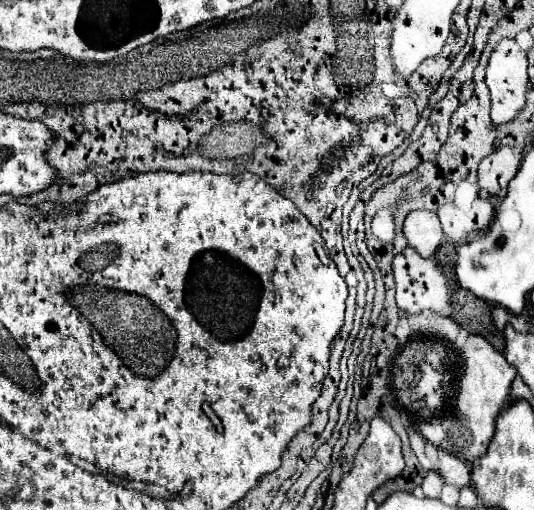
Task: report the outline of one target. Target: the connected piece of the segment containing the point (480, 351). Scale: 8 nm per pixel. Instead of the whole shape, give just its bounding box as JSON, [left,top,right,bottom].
[420,334,516,462]

